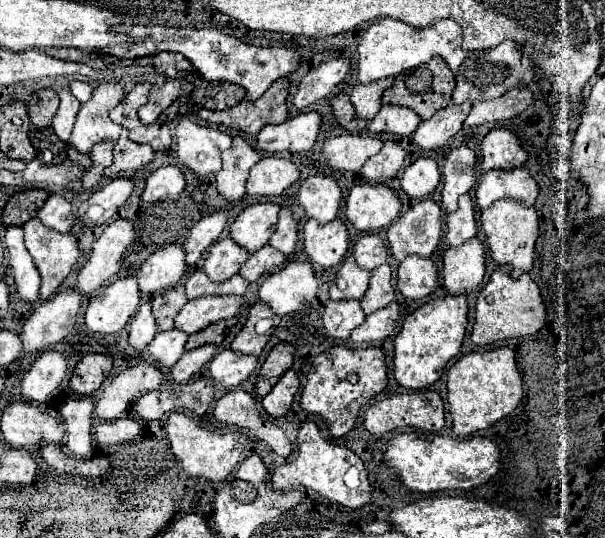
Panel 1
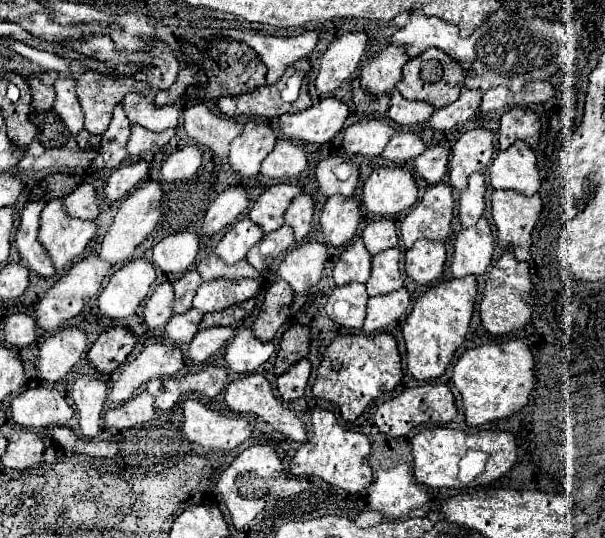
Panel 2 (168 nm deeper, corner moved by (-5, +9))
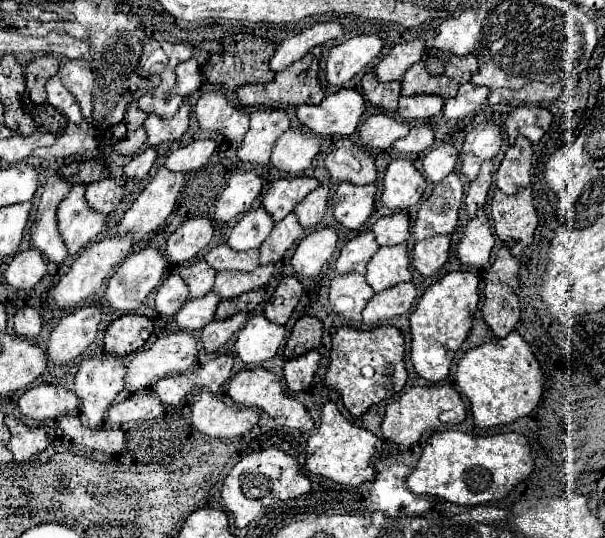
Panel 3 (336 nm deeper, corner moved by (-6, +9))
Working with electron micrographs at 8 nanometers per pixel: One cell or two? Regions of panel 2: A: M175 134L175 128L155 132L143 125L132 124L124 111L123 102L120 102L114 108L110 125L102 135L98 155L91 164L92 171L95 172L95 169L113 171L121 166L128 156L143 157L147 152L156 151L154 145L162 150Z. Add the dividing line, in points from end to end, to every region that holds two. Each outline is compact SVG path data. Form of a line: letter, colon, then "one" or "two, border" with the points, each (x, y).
A: two, border (133, 124), (126, 143), (129, 155)

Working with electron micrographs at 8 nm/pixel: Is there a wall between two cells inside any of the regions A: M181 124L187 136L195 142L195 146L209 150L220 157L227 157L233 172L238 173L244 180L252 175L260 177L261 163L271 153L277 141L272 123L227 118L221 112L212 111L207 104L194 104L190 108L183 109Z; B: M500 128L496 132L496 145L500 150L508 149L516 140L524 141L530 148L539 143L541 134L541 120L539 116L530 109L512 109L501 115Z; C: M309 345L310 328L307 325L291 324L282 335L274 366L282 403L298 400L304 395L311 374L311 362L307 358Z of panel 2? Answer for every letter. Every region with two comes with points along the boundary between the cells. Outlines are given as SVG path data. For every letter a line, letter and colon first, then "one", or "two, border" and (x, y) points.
A: two, border (244, 121), (242, 131), (229, 144), (228, 156)
B: one
C: two, border (306, 358), (296, 361), (278, 376)

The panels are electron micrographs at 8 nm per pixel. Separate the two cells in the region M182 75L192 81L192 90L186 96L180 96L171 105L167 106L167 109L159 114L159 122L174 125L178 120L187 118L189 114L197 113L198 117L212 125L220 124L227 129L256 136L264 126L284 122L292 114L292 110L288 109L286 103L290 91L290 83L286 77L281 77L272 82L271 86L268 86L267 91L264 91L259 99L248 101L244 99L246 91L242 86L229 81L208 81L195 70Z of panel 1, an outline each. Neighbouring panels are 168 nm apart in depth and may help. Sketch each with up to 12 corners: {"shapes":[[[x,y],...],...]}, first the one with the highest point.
{"shapes":[[[182,74],[192,90],[159,114],[174,125],[202,109],[223,110],[246,91],[229,81]],[[288,78],[259,99],[243,99],[197,116],[256,136],[291,116]]]}

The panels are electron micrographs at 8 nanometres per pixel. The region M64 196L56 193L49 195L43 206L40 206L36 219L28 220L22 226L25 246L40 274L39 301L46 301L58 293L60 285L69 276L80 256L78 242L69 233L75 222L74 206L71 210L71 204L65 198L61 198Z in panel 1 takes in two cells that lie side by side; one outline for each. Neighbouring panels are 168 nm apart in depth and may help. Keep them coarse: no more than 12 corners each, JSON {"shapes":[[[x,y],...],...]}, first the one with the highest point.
{"shapes":[[[56,193],[40,206],[36,219],[56,232],[69,233],[74,206]],[[31,219],[24,243],[46,301],[78,262],[76,238]]]}

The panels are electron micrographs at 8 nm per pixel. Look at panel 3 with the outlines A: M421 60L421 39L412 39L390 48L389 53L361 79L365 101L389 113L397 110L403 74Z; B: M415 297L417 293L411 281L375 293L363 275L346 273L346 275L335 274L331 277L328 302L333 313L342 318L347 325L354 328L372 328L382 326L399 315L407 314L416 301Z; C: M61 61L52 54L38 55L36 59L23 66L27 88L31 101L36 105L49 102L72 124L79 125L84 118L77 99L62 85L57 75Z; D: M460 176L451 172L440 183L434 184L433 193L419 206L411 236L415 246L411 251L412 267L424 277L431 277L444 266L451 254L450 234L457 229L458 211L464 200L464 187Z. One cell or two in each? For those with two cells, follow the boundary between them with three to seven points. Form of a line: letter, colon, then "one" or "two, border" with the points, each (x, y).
A: two, border (371, 69), (371, 72), (380, 82), (399, 81)
B: two, border (375, 293), (362, 309), (361, 323), (363, 326)
C: two, border (56, 75), (54, 74), (44, 84), (48, 101)
D: two, border (449, 234), (435, 234), (416, 242)

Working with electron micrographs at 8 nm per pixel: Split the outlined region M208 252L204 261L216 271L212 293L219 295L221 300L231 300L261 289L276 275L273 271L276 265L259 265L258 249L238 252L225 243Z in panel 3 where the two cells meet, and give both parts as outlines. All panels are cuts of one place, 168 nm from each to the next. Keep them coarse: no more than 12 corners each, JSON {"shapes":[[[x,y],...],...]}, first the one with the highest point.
{"shapes":[[[227,244],[204,261],[216,272],[253,272],[259,251],[233,251]],[[274,264],[253,272],[216,272],[212,293],[231,300],[261,289],[276,275]]]}

